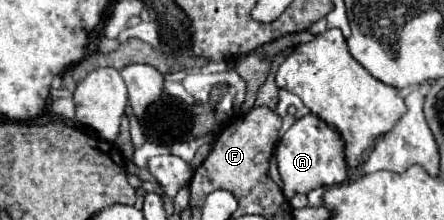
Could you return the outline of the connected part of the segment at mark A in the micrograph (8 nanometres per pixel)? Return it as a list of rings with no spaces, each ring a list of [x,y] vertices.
[[[311,113],[297,119],[281,137],[279,173],[287,199],[291,199],[295,193],[309,193],[311,189],[321,185],[331,187],[343,183],[349,177],[349,165],[345,161],[345,145],[339,131]]]

